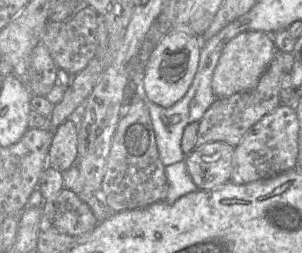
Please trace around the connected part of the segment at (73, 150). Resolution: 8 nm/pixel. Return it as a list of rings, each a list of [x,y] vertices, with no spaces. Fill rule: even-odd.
[[[70,118],[53,133],[48,165],[62,173],[76,165],[78,155],[77,119]]]

